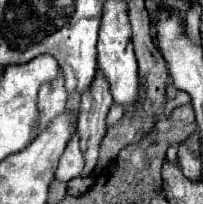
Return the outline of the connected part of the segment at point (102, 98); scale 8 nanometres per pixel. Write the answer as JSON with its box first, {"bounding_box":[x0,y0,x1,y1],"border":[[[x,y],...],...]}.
{"bounding_box":[77,71,111,175],"border":[[[97,71],[95,89],[91,89],[91,97],[87,97],[87,101],[83,101],[83,117],[79,117],[79,129],[77,129],[77,133],[83,137],[83,155],[87,161],[83,175],[91,175],[91,171],[97,163],[99,143],[105,137],[105,117],[107,117],[109,107],[111,107],[111,93],[107,93],[107,81],[103,81],[103,77],[99,77],[99,71]]]}

